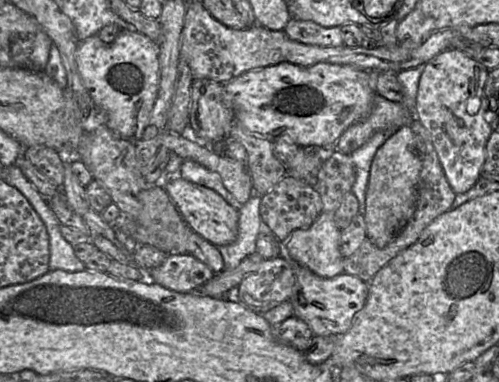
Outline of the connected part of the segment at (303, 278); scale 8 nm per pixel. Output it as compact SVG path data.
M277 242L278 255L292 268L295 274L295 285L290 303L294 308L294 316L305 321L314 336L341 335L352 326L358 312L364 307L369 286L356 276L342 273L333 278L322 278L307 267L291 258L283 242Z

